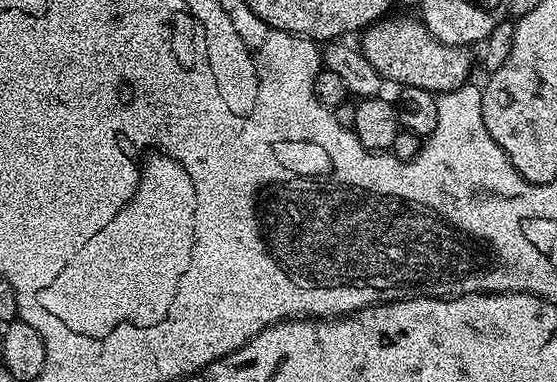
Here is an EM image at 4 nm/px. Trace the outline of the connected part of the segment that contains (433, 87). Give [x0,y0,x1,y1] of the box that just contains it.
[361,16,472,94]

